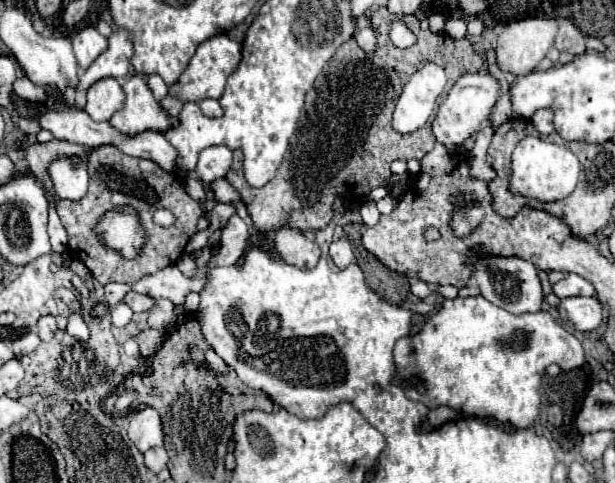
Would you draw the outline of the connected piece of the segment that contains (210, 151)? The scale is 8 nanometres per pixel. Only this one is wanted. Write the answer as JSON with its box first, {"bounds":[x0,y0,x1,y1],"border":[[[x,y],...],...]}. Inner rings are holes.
{"bounds":[196,146,232,184],"border":[[[210,146],[200,152],[196,176],[204,184],[210,184],[216,178],[224,178],[228,174],[230,166],[232,166],[232,150],[226,146]]]}

